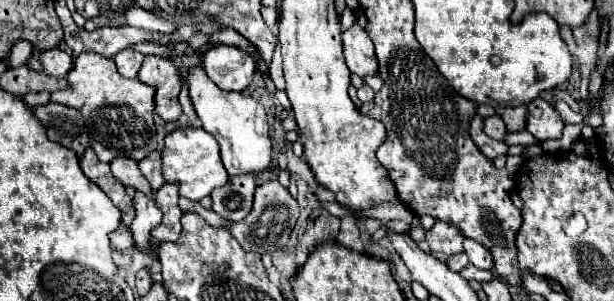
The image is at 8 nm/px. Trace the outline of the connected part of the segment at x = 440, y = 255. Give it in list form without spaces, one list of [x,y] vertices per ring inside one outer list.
[[[437,222],[437,226],[427,230],[431,254],[441,262],[447,262],[449,256],[463,252],[463,240],[465,236],[453,224],[447,222]]]

